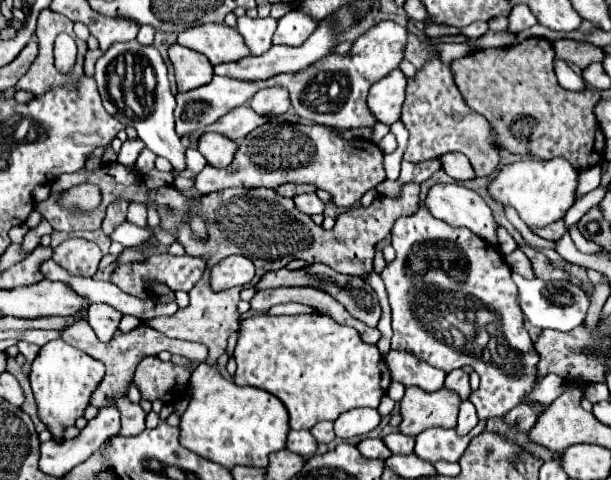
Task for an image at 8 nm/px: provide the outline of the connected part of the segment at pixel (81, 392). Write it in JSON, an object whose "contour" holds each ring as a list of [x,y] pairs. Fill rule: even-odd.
{"contour":[[[63,339],[49,341],[41,347],[39,355],[35,357],[31,365],[31,389],[37,403],[39,419],[45,423],[45,427],[51,431],[53,441],[63,441],[63,431],[79,417],[83,417],[93,391],[99,387],[101,379],[105,375],[105,365],[93,357],[89,357],[85,351],[79,351],[71,345],[65,345]]]}

